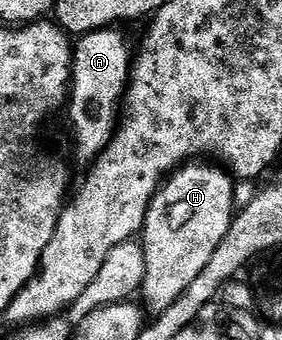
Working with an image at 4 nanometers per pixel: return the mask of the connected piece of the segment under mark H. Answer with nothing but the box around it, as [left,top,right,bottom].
[141,161,237,313]

